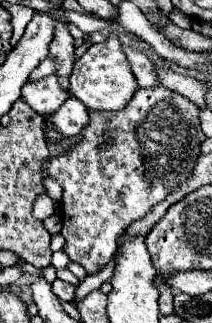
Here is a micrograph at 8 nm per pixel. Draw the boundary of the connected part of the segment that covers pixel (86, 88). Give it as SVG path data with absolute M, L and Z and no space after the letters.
M112 34L105 43L91 45L75 61L73 75L69 81L71 81L69 93L73 97L81 99L89 109L97 109L97 111L121 111L121 109L125 109L125 105L129 103L133 93L137 91L135 77L131 75L131 67L121 51L119 39Z

